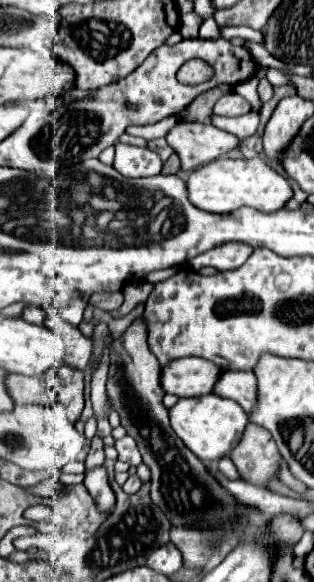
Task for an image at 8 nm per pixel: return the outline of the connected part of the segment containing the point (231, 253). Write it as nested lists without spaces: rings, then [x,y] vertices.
[[[228,242],[220,244],[216,248],[210,248],[208,252],[198,254],[194,260],[190,260],[190,266],[194,270],[200,270],[202,266],[214,266],[216,270],[232,270],[242,266],[250,254],[254,252],[252,246],[240,244],[240,242]]]

